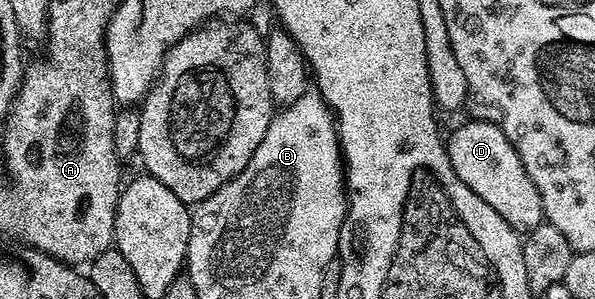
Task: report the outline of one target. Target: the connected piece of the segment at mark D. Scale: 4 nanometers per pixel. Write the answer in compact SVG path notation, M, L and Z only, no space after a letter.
M469 120L463 126L458 126L451 132L450 138L445 139L448 160L468 188L484 200L507 222L514 230L529 232L543 225L544 215L542 213L542 201L540 192L536 192L536 184L532 184L532 176L524 168L516 148L491 122L480 122Z

